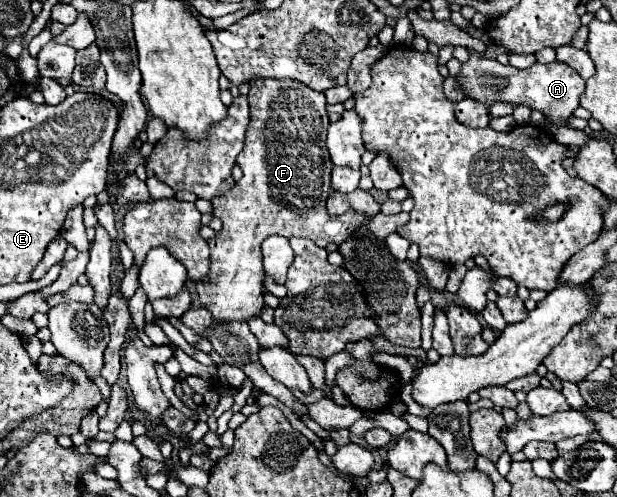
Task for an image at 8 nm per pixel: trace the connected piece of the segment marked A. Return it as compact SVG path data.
M470 53L470 59L462 63L454 79L458 87L462 89L464 97L474 97L474 101L482 101L486 107L490 107L496 101L502 101L502 103L510 103L512 107L526 105L528 109L540 111L550 121L550 125L546 127L550 137L554 137L554 141L558 141L560 145L582 147L590 141L586 133L576 131L568 125L568 117L580 105L578 99L584 91L584 79L566 65L560 65L554 61L548 65L534 63L528 69L516 69L512 65L502 65L496 59Z

